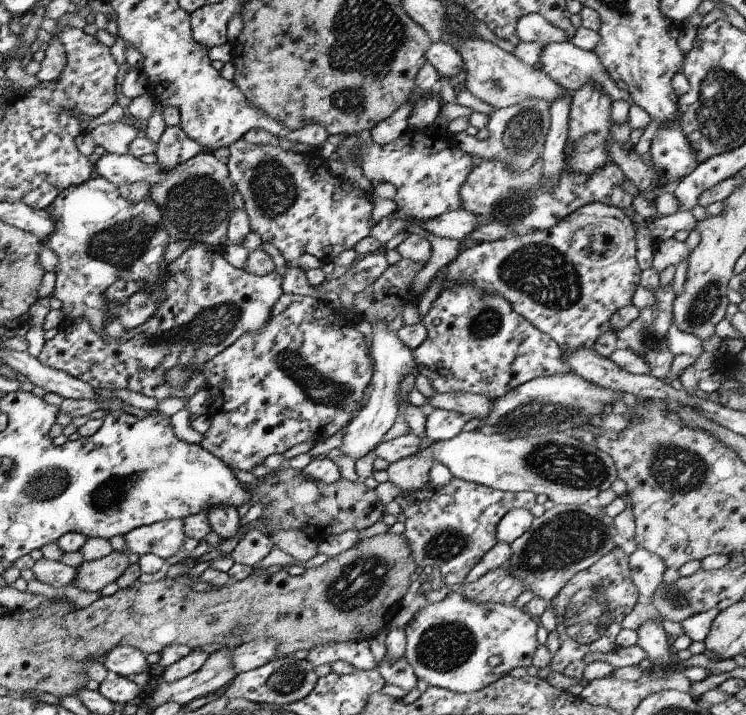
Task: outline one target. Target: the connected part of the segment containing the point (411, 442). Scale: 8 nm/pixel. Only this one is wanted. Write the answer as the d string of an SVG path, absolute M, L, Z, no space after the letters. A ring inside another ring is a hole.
M408 432L406 435L393 438L393 440L379 442L372 452L374 458L379 458L387 462L387 464L392 464L397 460L414 455L419 450L426 452L431 444L432 441L429 438L425 436L419 438L419 436L414 436Z

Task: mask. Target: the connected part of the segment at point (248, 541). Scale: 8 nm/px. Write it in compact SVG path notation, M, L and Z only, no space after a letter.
M251 528L238 541L229 556L234 563L251 567L254 563L266 557L272 546L271 540L266 535Z

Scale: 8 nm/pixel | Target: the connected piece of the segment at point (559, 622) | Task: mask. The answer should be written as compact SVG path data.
M618 546L597 560L597 563L567 580L557 595L548 602L555 614L555 632L560 645L549 662L551 672L561 674L578 684L585 669L582 662L584 655L593 652L607 654L615 650L617 632L622 630L620 624L639 600L639 592L629 579L628 556Z

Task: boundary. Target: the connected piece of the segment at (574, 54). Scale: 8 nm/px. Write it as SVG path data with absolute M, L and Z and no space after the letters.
M569 41L559 43L549 43L541 48L541 56L539 56L539 64L541 64L540 70L547 72L547 76L551 80L555 80L559 86L567 88L569 92L579 90L579 86L597 86L601 92L605 92L605 96L609 98L610 102L615 100L623 100L628 105L632 103L631 96L624 91L619 90L616 87L615 82L609 78L605 66L601 64L601 60L595 56L592 51L580 50L576 46L573 46Z

